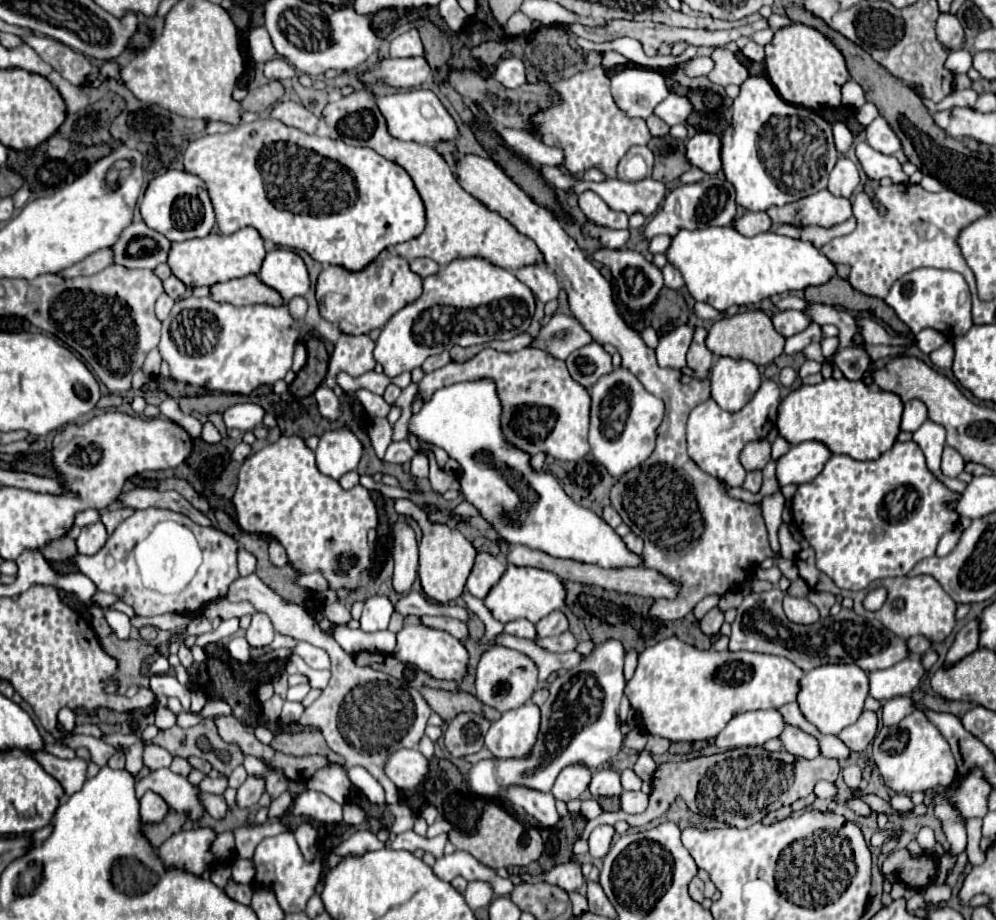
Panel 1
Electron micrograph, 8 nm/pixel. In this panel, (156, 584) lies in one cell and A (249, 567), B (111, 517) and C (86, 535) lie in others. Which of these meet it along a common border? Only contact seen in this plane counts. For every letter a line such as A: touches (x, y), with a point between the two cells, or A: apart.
A: touches (237, 563)
B: touches (120, 523)
C: touches (97, 551)

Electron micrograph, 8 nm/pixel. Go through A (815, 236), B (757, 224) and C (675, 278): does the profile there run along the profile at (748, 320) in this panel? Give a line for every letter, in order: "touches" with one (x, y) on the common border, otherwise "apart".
A: apart
B: apart
C: apart

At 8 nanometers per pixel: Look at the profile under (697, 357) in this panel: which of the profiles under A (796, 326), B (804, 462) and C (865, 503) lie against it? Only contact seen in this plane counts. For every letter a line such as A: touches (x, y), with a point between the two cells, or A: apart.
A: apart
B: apart
C: apart

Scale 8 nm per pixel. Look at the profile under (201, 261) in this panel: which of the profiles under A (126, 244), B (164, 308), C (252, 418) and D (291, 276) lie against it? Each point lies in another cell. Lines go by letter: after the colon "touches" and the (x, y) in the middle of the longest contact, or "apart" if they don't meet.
A: touches (167, 253)
B: apart
C: apart
D: touches (262, 261)

